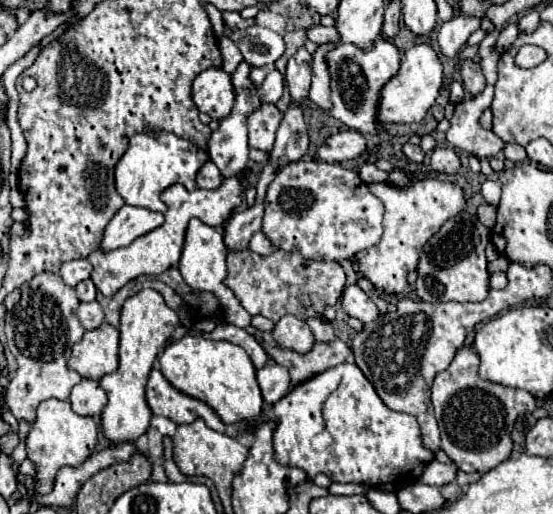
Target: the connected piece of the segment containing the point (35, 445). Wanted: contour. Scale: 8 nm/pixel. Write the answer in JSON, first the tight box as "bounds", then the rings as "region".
{"bounds":[27,398,97,494],"region":[[[49,398],[37,406],[37,418],[27,436],[27,458],[37,466],[37,492],[47,494],[53,488],[53,478],[61,466],[81,466],[97,444],[97,424],[89,416],[77,416],[69,400]]]}

